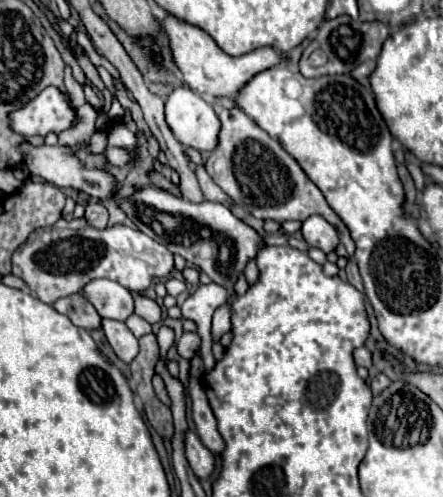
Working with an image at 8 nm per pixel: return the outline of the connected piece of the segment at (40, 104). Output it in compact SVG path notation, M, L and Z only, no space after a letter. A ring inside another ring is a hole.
M46 87L42 93L38 93L38 97L26 101L26 105L22 109L16 109L10 113L10 129L14 129L14 133L22 135L22 137L46 137L48 133L56 133L60 135L62 131L70 129L76 125L76 109L70 107L70 97L68 93L60 91L58 87Z

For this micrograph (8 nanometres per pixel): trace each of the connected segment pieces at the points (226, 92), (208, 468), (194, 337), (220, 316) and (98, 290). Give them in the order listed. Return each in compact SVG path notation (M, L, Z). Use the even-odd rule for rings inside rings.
M166 17L162 21L162 27L170 37L174 61L178 65L178 71L180 71L184 83L190 89L194 89L200 95L210 97L210 99L212 97L234 99L238 95L238 89L242 89L242 85L246 85L246 81L250 81L250 77L254 77L254 73L262 73L262 69L270 69L270 67L278 65L280 61L288 61L288 55L276 51L274 47L260 47L260 49L250 51L240 57L226 55L206 31L202 31L200 27L194 27L190 23L178 21L176 17Z
M194 431L186 433L186 457L200 479L208 479L214 473L214 455L202 445Z
M184 333L180 337L180 341L178 341L178 353L180 353L180 357L184 357L184 359L196 357L198 351L200 351L200 343L202 341L200 341L198 333Z
M226 303L226 305L222 305L222 307L216 309L214 321L212 321L212 339L214 339L214 343L220 343L220 337L222 337L226 331L232 329L230 317L232 317L230 303Z
M110 279L90 281L90 285L86 285L86 289L82 289L80 295L94 305L100 317L126 321L134 313L132 293Z

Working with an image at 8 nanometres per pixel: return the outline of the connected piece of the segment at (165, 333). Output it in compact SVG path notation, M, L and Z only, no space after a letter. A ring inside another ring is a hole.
M162 325L160 331L156 333L156 337L158 337L158 345L160 345L160 357L165 359L168 349L174 345L174 331L170 327Z

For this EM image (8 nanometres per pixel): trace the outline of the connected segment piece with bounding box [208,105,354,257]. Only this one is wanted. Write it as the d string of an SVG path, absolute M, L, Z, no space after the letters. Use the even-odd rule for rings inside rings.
M236 105L232 109L220 111L220 137L218 147L212 151L208 159L208 175L214 183L230 195L230 199L244 207L256 219L274 219L274 221L306 221L310 215L322 215L328 223L332 223L346 247L348 255L354 257L354 239L350 237L344 221L334 213L328 205L322 191L306 177L298 161L286 153L286 149L272 139L260 125L254 125L252 117L246 117L242 109Z

